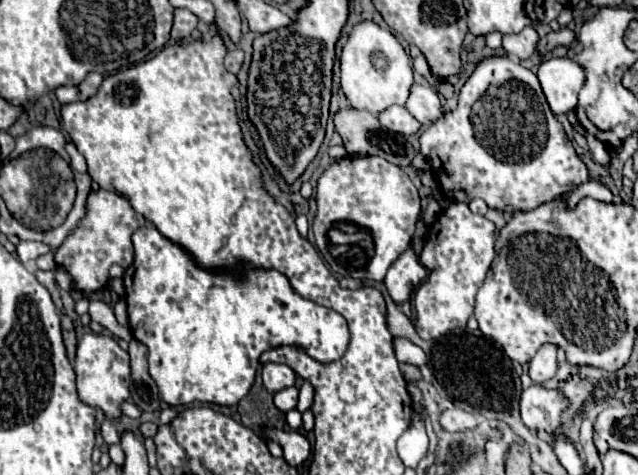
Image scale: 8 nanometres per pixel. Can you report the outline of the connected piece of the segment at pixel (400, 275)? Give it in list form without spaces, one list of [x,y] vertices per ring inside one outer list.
[[[410,245],[390,265],[390,269],[384,277],[384,283],[386,283],[386,289],[392,295],[392,299],[400,305],[410,299],[410,293],[422,283],[424,277],[426,277],[426,269],[420,265],[420,261],[416,259],[416,253]]]

